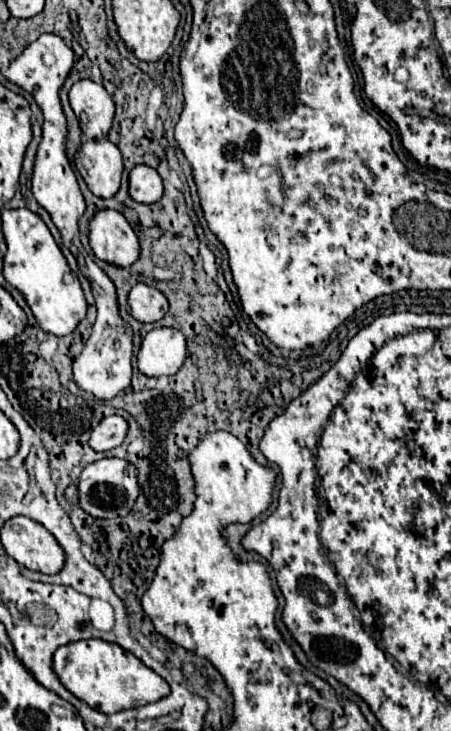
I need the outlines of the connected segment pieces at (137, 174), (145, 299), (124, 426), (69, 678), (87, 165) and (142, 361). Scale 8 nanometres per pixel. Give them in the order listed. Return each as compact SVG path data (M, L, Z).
M138 164L130 172L130 196L142 204L154 204L164 196L164 182L154 172L154 168L146 168L146 164Z
M136 284L128 296L130 314L140 322L158 322L168 312L168 300L158 288L148 284Z
M114 414L114 416L108 416L104 418L94 430L92 430L92 438L90 438L90 446L98 452L106 452L106 450L112 450L116 446L120 446L124 442L128 434L128 422Z
M88 638L60 646L54 652L54 672L76 698L104 714L144 706L170 694L166 680L162 680L162 676L158 676L152 668L146 668L146 664L132 652L100 638Z
M88 140L76 152L76 168L94 196L112 198L122 182L122 154L108 140Z
M176 328L150 330L138 352L138 370L146 376L172 376L186 360L186 338Z

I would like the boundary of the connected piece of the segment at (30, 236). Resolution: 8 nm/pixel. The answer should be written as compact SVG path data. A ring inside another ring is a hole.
M16 208L2 212L2 232L8 246L4 256L4 278L24 294L44 332L54 336L70 334L86 316L86 300L78 278L72 274L48 226L32 210Z

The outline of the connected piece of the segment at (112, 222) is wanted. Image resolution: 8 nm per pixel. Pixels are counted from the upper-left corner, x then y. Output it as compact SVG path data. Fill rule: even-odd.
M102 210L92 218L90 246L96 258L114 266L132 266L140 256L136 232L116 210Z

